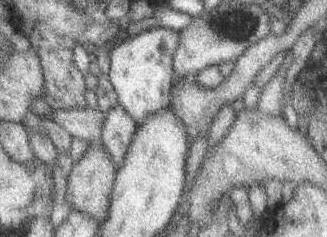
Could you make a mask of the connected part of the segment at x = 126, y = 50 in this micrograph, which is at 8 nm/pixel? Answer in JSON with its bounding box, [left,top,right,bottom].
[107,27,177,125]

